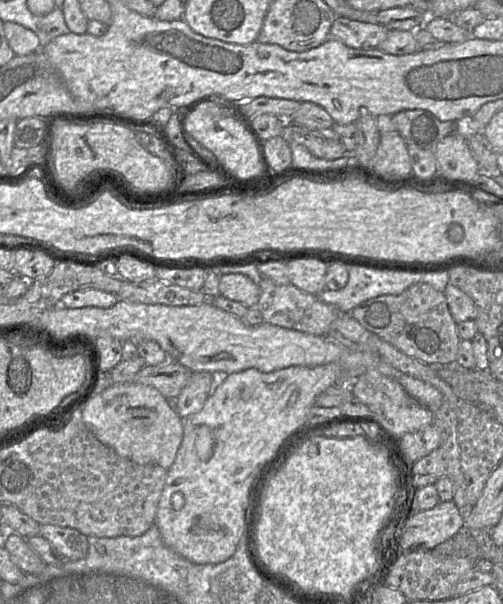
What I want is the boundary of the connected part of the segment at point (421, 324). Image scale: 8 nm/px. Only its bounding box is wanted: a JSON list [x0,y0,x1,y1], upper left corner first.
[351,283,461,366]

